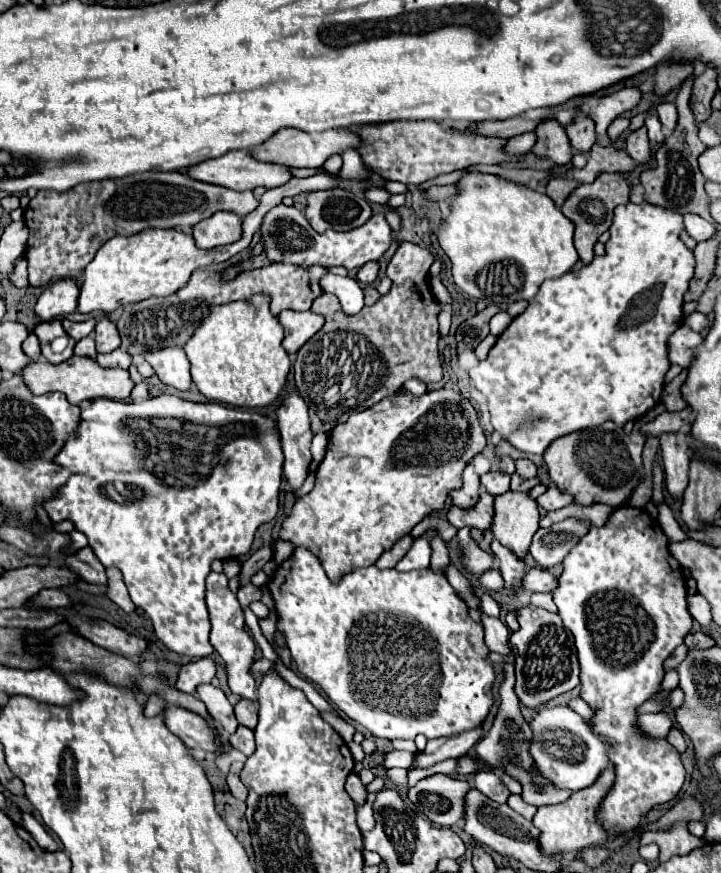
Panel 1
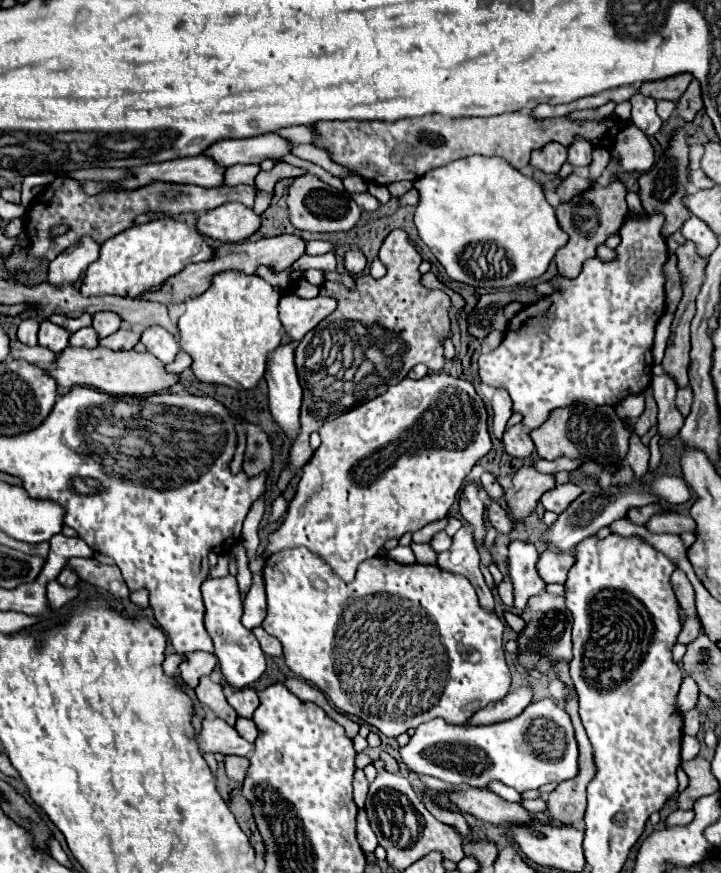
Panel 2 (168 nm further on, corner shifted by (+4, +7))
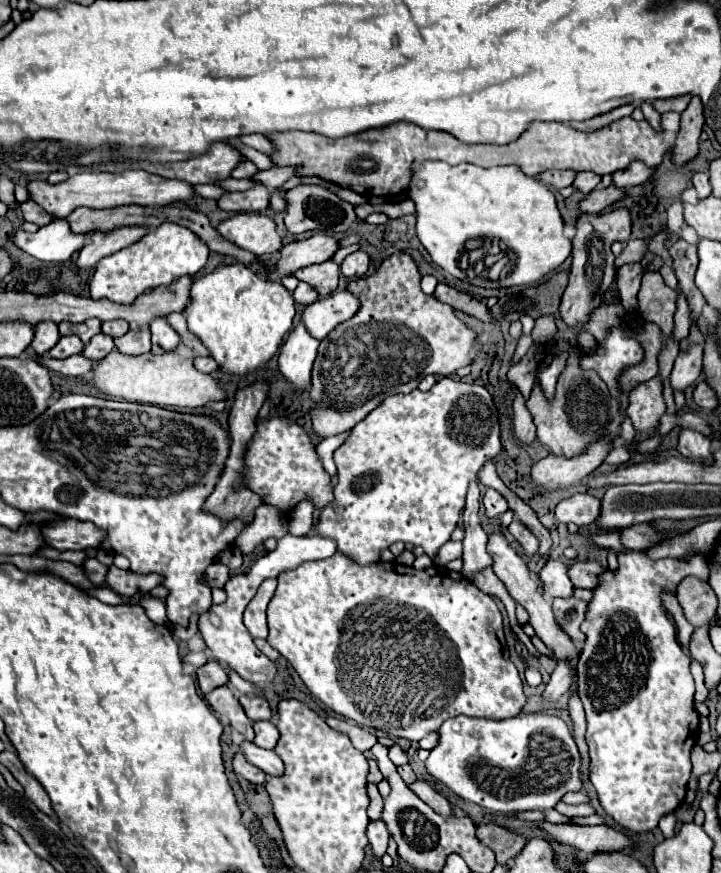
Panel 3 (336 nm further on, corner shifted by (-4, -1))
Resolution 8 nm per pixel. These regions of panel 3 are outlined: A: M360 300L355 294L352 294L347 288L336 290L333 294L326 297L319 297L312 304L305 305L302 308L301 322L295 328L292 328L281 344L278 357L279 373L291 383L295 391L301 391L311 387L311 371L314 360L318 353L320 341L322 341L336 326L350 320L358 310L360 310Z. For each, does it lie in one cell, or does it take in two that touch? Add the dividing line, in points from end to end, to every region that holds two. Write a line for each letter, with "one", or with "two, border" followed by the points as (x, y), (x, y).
A: two, border (301, 320), (301, 323), (319, 341)

